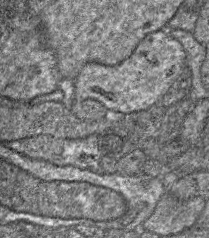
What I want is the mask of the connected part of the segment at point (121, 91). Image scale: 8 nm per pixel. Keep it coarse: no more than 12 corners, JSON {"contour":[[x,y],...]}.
{"contour":[[160,29],[114,66],[87,63],[76,100],[114,117],[161,104],[186,66]]}

